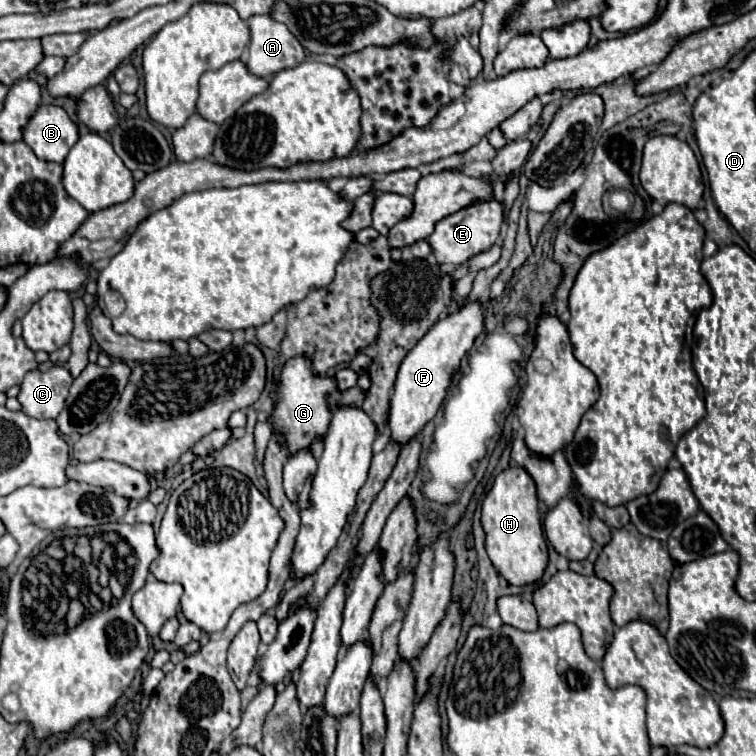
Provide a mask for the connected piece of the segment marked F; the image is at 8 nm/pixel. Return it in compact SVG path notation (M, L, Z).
M479 300L467 302L457 312L437 320L433 328L429 328L427 334L407 352L397 372L389 412L391 436L395 436L399 444L405 444L413 436L417 436L423 430L423 426L435 416L447 394L453 374L459 370L463 356L473 346L475 338L483 332L483 320L485 320L483 304Z

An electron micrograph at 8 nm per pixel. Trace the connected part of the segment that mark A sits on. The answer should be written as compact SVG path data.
M251 16L247 20L251 28L247 70L259 78L271 78L275 72L295 68L305 60L305 50L291 36L289 28L269 16Z

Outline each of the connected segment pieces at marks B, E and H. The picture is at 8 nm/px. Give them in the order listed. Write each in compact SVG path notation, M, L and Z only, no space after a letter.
M41 106L23 130L23 140L39 160L63 164L69 150L79 140L79 126L61 106Z
M497 200L487 204L473 204L471 208L463 208L435 224L435 232L429 236L429 246L439 264L463 264L471 256L489 250L495 242L499 242L503 226L503 206Z
M511 466L495 478L493 488L483 500L481 522L487 536L487 554L495 570L509 584L527 586L541 580L547 568L547 540L541 528L541 512L535 482L523 468Z

